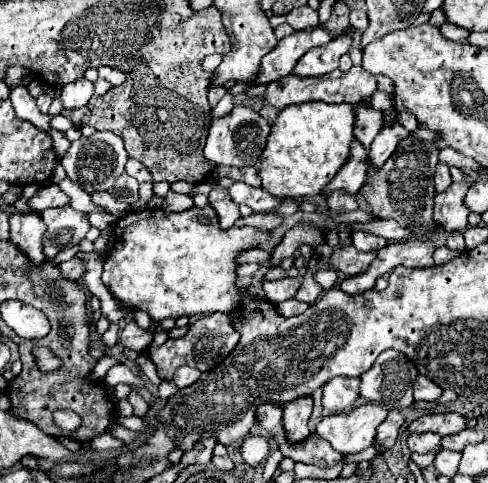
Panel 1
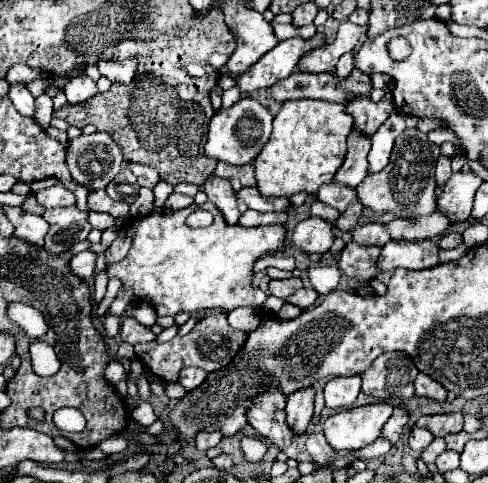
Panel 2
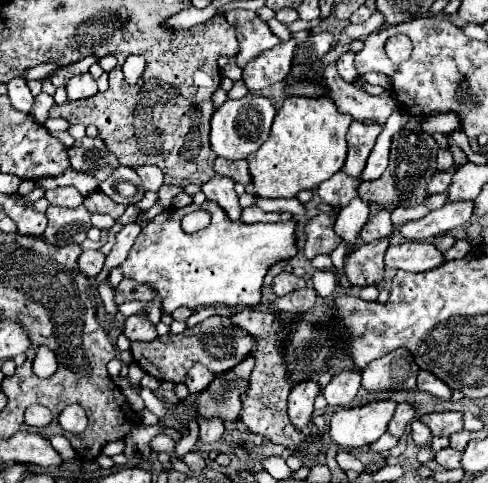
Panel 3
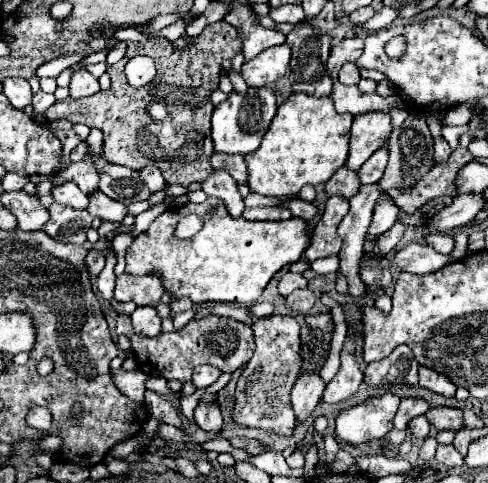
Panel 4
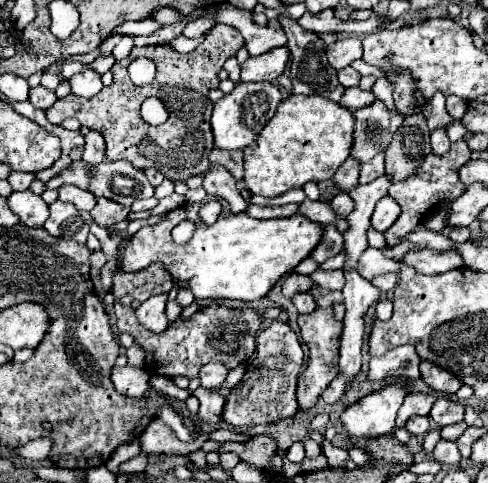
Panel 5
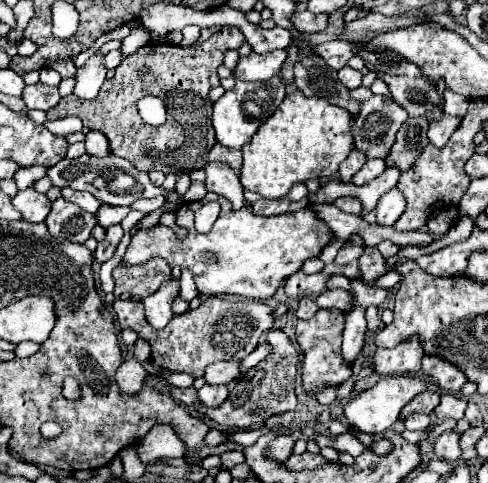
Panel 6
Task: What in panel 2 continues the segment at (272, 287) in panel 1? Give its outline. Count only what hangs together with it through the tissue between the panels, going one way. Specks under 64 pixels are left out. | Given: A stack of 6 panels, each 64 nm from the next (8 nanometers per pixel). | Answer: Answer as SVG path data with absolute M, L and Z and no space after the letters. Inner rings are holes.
M286 278L286 280L272 280L268 284L270 294L278 296L278 298L288 298L292 292L296 292L298 288L302 288L302 278Z

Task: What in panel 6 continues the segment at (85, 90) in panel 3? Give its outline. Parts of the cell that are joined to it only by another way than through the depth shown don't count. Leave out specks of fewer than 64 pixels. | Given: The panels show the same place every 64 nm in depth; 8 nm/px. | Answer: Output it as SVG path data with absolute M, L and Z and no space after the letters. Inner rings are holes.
M104 54L92 56L82 68L78 68L76 72L76 88L74 94L82 100L92 100L96 98L102 82L106 80L106 68L102 64Z

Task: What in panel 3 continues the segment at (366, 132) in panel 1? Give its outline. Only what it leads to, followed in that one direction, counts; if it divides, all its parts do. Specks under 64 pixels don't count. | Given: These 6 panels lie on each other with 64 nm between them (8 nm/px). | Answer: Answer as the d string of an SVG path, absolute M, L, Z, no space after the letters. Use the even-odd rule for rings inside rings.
M336 64L326 66L324 78L328 96L334 100L336 108L354 116L354 120L376 120L378 124L384 124L396 110L396 98L390 90L384 90L384 94L380 96L370 96L360 86L344 84L344 80L336 72Z

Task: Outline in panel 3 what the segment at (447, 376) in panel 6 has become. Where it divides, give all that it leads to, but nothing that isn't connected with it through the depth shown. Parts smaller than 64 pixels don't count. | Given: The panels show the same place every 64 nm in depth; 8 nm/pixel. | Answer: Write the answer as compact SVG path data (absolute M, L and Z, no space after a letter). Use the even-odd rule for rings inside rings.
M420 370L420 374L418 374L418 390L430 392L442 400L450 400L450 396L452 396L452 388L448 384L444 384L438 376L434 376L432 372L426 372L426 370Z

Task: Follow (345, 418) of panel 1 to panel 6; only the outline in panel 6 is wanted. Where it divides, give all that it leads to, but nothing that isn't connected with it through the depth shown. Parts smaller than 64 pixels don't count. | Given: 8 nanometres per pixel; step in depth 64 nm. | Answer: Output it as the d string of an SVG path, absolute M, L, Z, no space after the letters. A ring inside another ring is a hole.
M384 376L372 388L356 394L348 404L344 404L344 416L352 428L358 428L366 434L382 434L394 426L400 416L400 410L420 392L428 388L426 380L418 376Z

